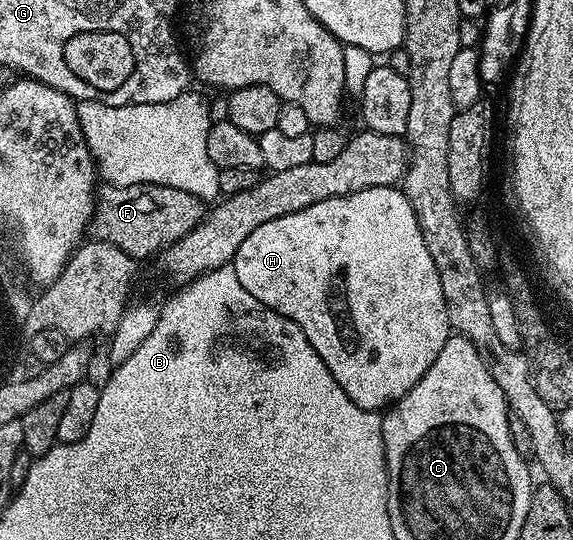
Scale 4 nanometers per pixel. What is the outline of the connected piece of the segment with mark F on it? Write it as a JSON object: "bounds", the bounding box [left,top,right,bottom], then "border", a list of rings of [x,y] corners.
{"bounds":[88,184,206,260],"border":[[[135,184],[134,186],[102,185],[95,195],[93,219],[88,233],[98,242],[115,244],[135,260],[160,255],[165,247],[191,232],[205,218],[206,203],[183,188]]]}

